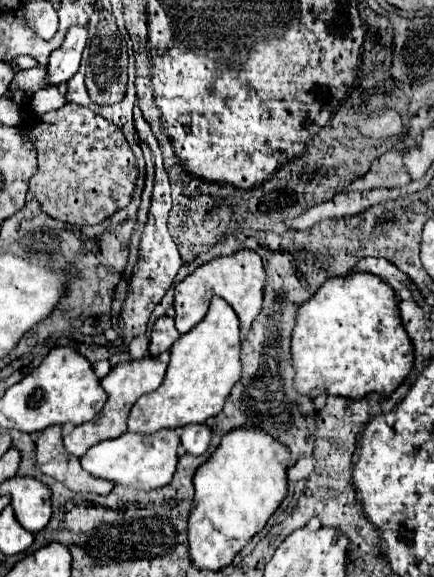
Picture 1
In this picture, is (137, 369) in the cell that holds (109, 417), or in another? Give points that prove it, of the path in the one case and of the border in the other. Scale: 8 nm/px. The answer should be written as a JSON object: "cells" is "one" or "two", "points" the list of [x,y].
{"cells":"one","points":[[108,407],[119,377]]}

